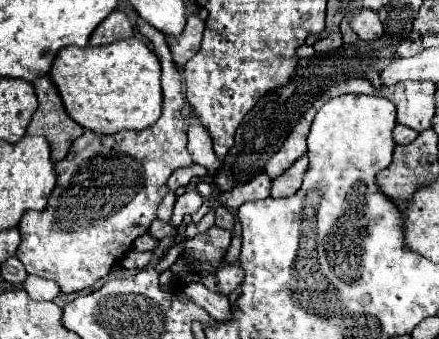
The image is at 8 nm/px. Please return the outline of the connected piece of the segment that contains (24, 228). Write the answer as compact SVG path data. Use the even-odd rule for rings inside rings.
M136 19L138 31L148 37L154 45L154 51L162 63L162 115L160 119L142 129L142 131L122 131L116 135L94 135L84 131L76 143L72 143L68 155L54 165L56 171L56 187L48 199L48 205L42 213L30 211L22 215L18 231L22 235L22 243L16 251L16 257L22 261L30 275L40 275L44 279L52 279L60 285L62 293L78 293L94 287L102 277L106 277L116 263L120 263L126 253L132 249L136 237L144 235L150 223L158 217L156 209L162 203L162 197L168 193L166 181L168 177L180 169L192 165L190 153L186 149L186 131L184 117L180 109L184 107L182 95L182 77L172 61L170 49L166 45L166 37L156 31L144 19Z

